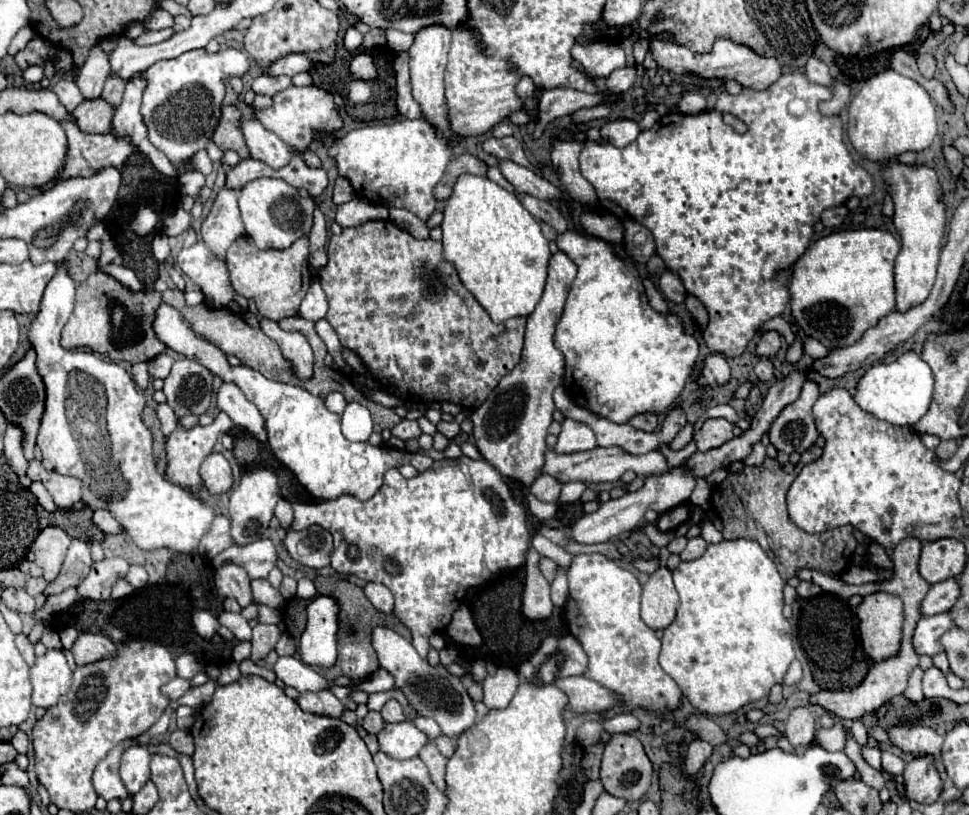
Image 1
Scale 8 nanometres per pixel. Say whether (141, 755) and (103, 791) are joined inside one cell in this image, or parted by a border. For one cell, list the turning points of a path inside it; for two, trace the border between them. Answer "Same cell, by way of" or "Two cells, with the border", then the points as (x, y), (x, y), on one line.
Two cells, with the border (131, 796), (128, 789), (126, 789), (126, 786), (124, 785), (122, 778), (120, 777), (119, 764), (122, 753), (129, 746), (135, 745), (137, 743)

